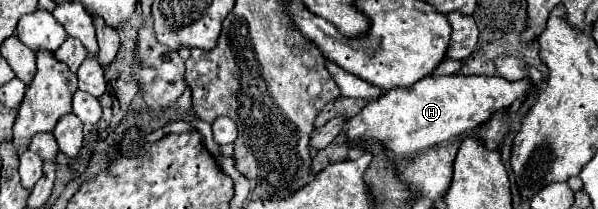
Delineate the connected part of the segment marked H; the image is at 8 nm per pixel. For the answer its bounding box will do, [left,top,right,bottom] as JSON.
[347,76,535,154]

